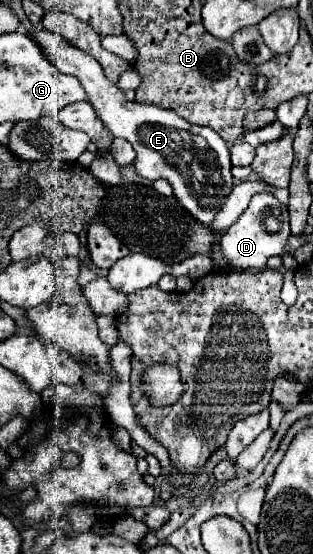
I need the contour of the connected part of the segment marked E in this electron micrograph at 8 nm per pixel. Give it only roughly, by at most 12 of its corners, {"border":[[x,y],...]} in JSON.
{"border":[[41,28],[33,40],[81,82],[135,172],[165,178],[213,224],[233,190],[225,140],[155,104],[129,102],[93,56]]}

